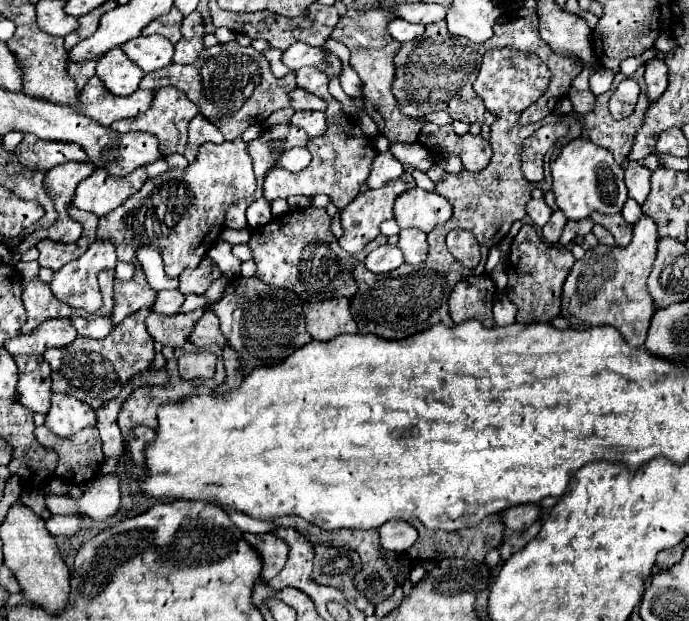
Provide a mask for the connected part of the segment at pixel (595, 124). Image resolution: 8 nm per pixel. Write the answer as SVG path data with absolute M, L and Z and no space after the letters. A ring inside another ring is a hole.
M640 66L633 74L632 78L642 86L638 104L632 112L632 116L624 118L624 120L614 120L608 112L608 98L612 94L612 90L608 94L600 94L596 98L594 110L590 114L584 116L584 128L590 136L590 140L602 148L612 150L616 164L622 164L634 144L634 136L642 126L642 118L650 106L648 96L646 96L646 88L644 88L644 66Z

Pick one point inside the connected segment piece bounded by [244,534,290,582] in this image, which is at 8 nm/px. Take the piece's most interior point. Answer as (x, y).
(274, 550)

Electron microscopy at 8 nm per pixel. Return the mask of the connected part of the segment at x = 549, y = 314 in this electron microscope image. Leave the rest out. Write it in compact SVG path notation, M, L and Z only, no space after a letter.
M524 224L518 236L512 242L510 256L506 260L508 268L508 298L518 306L518 324L532 324L532 322L550 322L554 316L560 314L560 294L562 284L572 268L576 258L570 250L544 244L544 238L536 232L534 226Z

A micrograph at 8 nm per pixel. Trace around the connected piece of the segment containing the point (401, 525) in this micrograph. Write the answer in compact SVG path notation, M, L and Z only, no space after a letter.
M388 520L378 528L380 532L380 544L384 550L394 550L394 552L406 552L416 540L418 532L404 520Z

